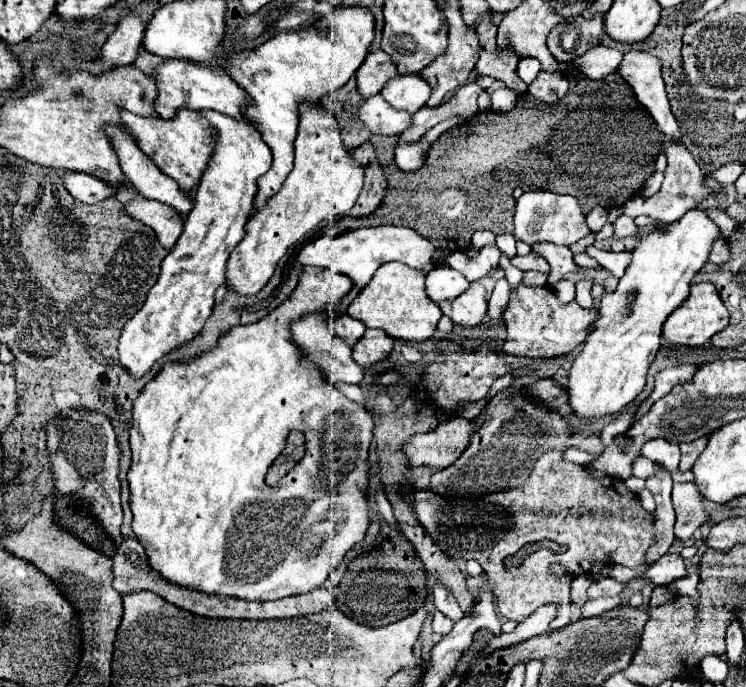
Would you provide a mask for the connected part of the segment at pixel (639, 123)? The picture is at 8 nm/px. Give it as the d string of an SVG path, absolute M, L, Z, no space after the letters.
M576 69L566 71L566 77L570 81L568 97L564 97L564 101L558 101L556 105L544 105L542 101L536 101L530 93L524 93L518 97L514 109L508 113L482 111L474 115L470 121L464 121L462 125L456 125L450 131L442 133L428 151L424 167L416 173L404 173L396 169L392 161L394 137L372 135L378 159L382 167L388 169L386 197L382 205L368 217L342 217L334 223L336 227L328 227L326 233L338 235L364 225L408 225L436 245L438 263L444 263L448 253L466 251L474 231L488 229L496 235L512 233L508 221L514 215L512 191L516 187L522 187L524 191L548 189L572 195L580 201L584 215L588 215L598 205L604 209L624 205L632 195L640 193L644 179L648 179L656 171L654 163L658 153L664 149L664 133L656 127L648 111L638 103L630 85L618 75L618 71L608 75L608 79L600 81L592 81Z

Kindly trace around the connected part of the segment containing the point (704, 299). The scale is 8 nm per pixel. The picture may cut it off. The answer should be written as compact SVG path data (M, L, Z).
M698 283L692 285L688 301L684 301L684 305L680 305L680 309L676 309L676 313L668 317L668 321L664 323L662 337L668 343L682 345L682 347L704 347L712 339L712 335L728 327L728 317L730 313L722 303L720 295L716 293L716 287L712 283Z

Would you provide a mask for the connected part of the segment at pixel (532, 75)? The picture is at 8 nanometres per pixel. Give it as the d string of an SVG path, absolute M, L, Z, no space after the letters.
M526 57L526 59L520 59L518 61L518 75L524 83L532 83L536 79L536 75L540 73L540 63L532 57Z

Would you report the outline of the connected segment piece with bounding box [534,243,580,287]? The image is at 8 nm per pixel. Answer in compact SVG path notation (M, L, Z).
M540 243L540 245L534 245L534 251L542 257L546 257L546 261L552 267L550 277L548 277L550 287L554 287L568 273L576 273L576 275L580 273L580 267L574 263L574 253L568 247L558 247L552 243Z

